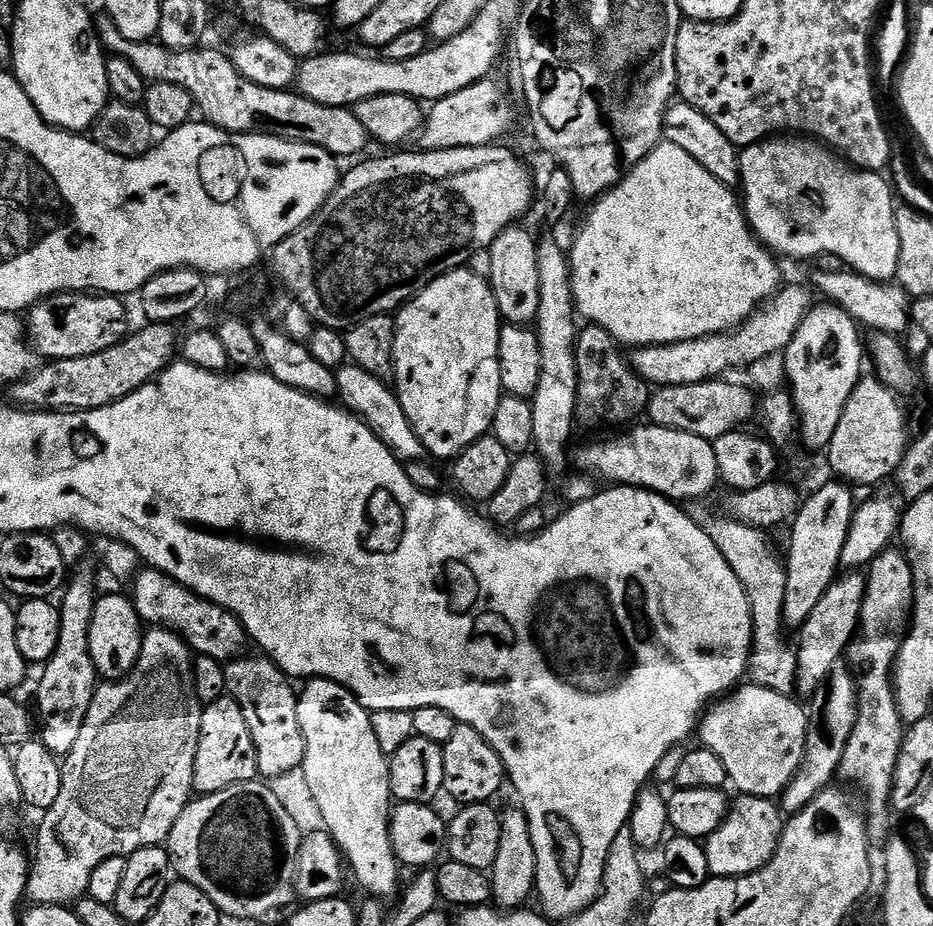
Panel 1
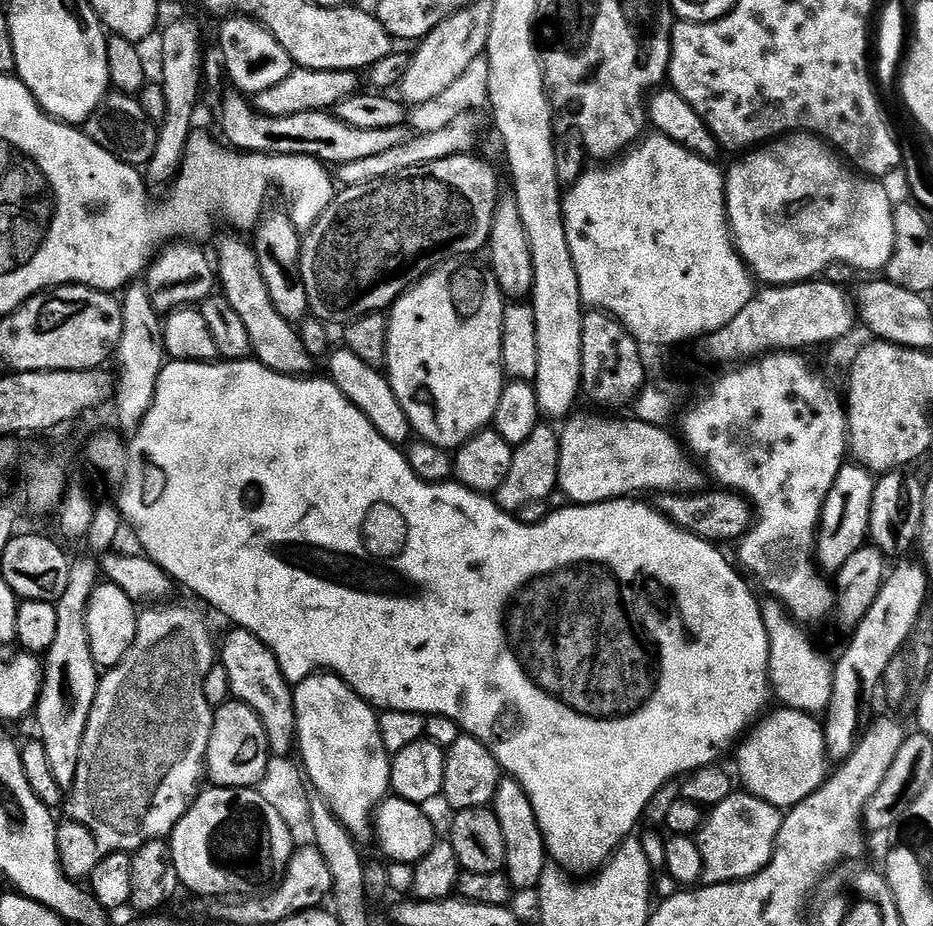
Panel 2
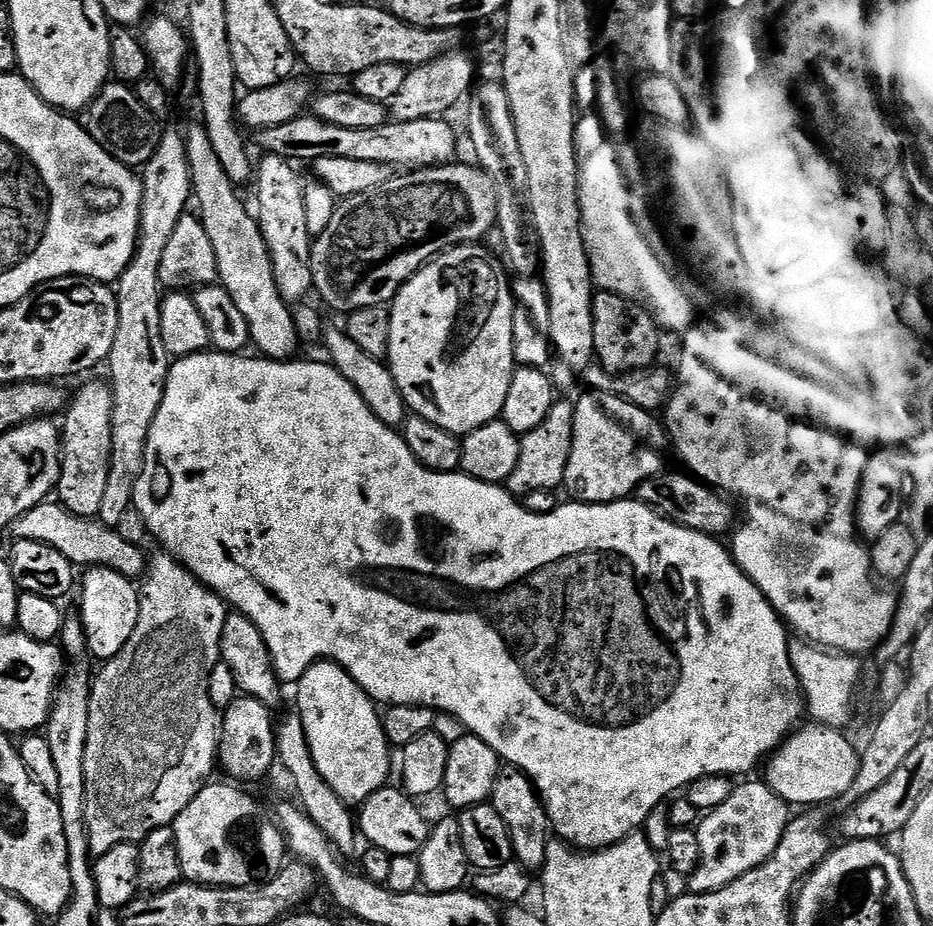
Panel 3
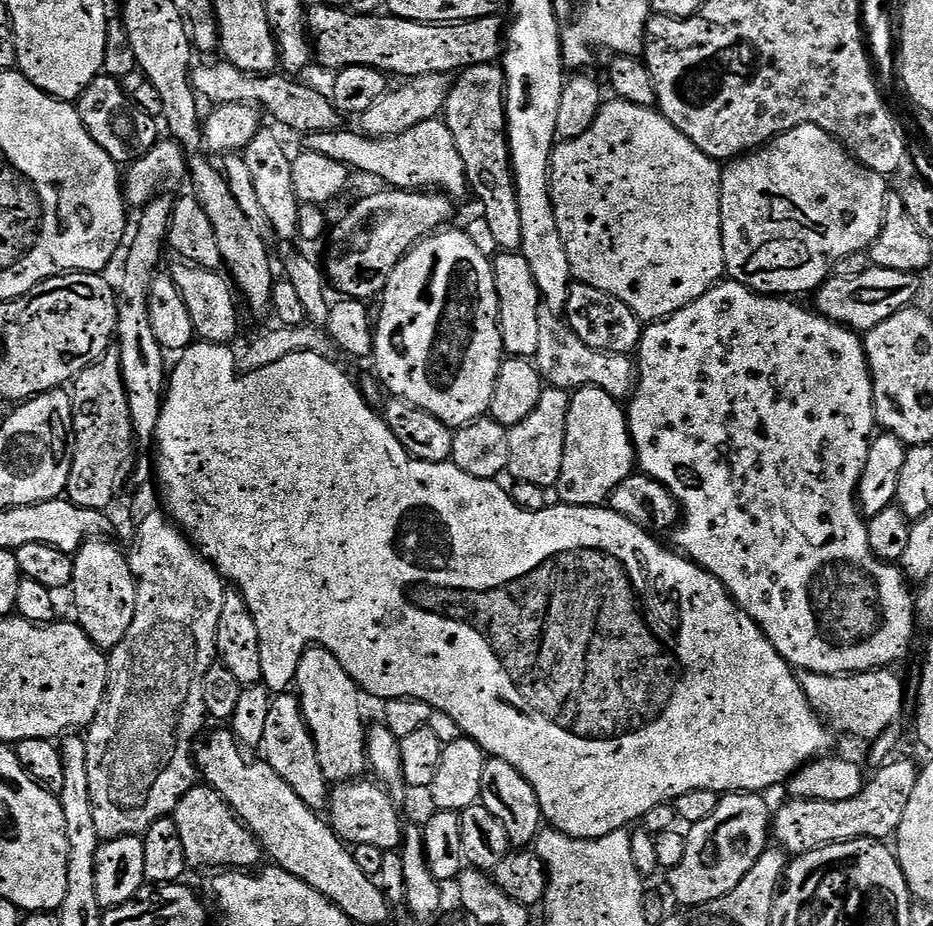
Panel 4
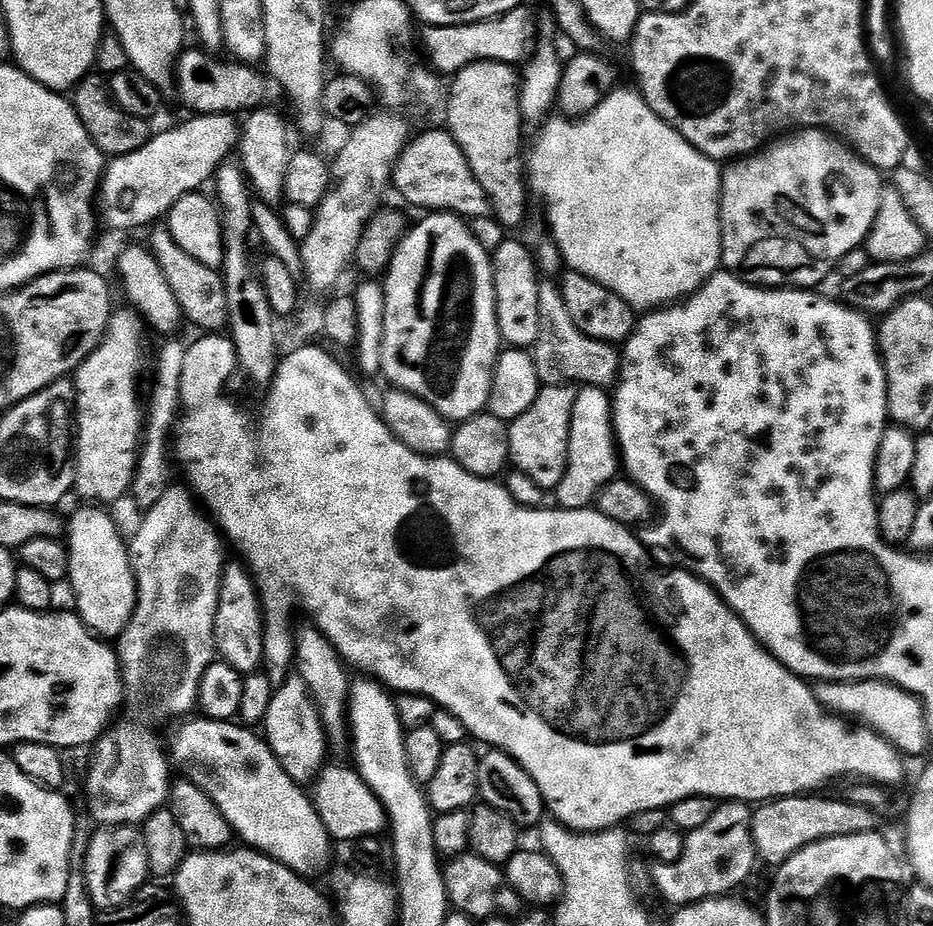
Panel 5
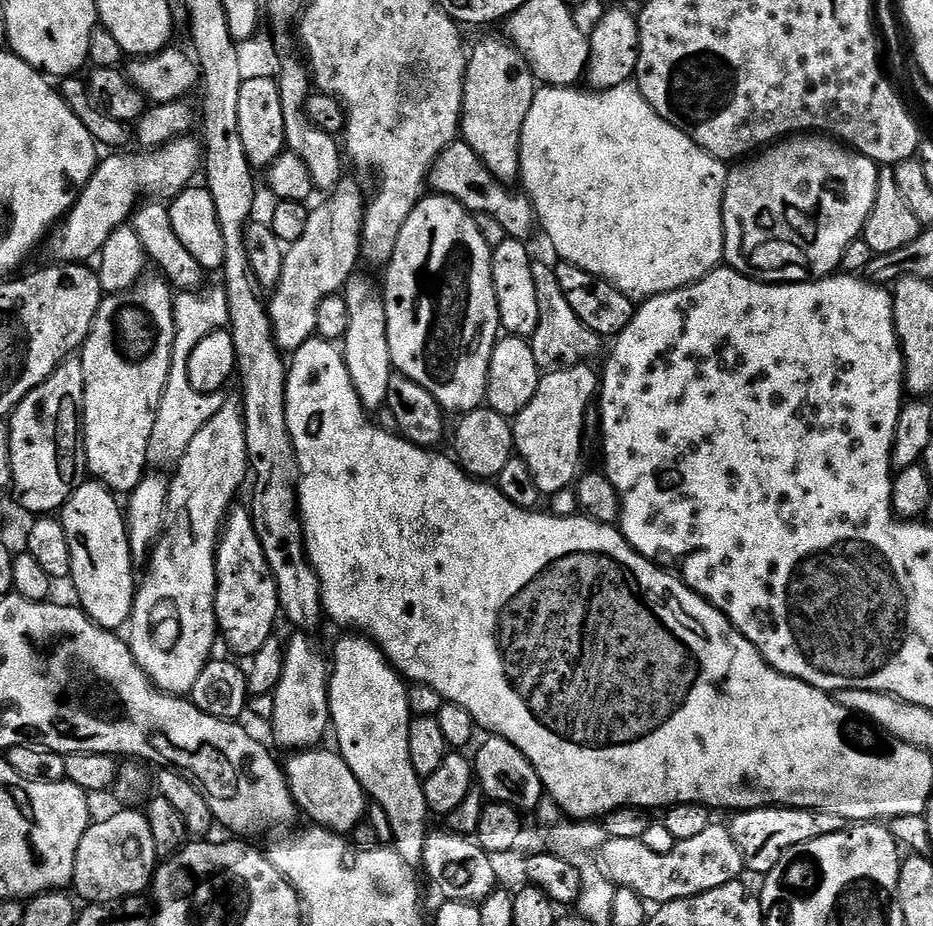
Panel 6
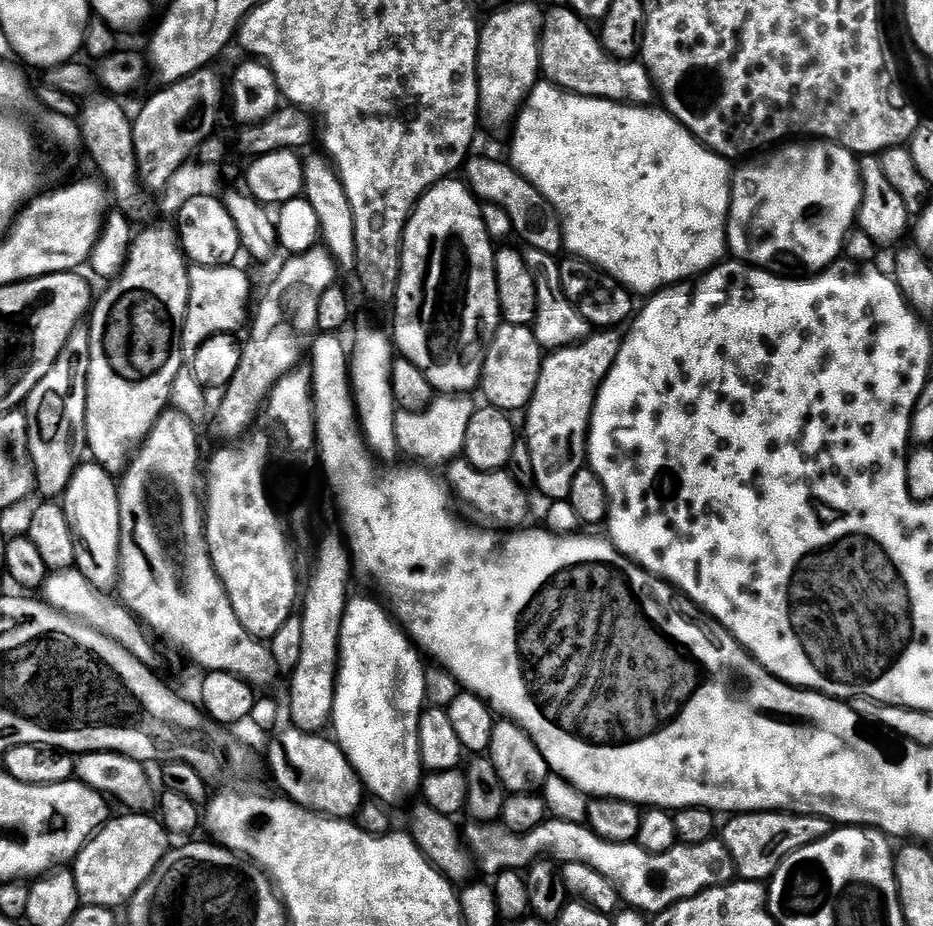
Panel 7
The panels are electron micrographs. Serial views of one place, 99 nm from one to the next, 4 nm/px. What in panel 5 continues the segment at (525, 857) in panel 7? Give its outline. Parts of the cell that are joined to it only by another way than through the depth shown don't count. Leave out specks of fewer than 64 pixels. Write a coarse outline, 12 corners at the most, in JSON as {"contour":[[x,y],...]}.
{"contour":[[724,802],[653,863],[672,906],[735,893],[757,867],[752,812]]}

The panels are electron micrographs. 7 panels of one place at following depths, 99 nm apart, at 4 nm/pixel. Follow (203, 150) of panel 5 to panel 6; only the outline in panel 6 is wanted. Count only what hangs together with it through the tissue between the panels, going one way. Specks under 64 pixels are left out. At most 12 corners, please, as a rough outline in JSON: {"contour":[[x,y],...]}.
{"contour":[[191,135],[97,163],[50,236],[60,262],[99,257],[145,198],[202,168]]}

